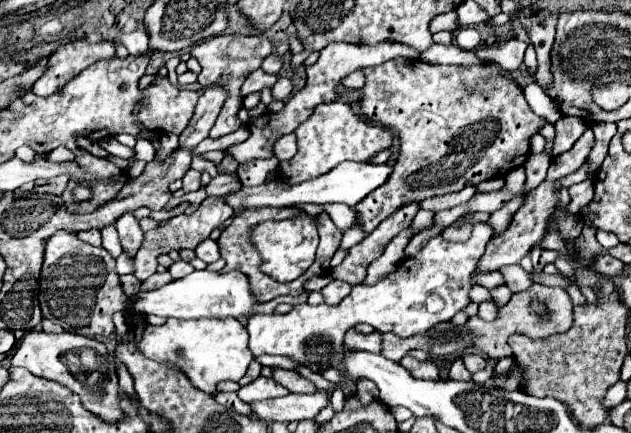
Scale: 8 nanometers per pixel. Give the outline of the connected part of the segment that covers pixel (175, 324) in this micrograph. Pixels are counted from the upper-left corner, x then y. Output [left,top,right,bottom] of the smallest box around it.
[138,318,254,392]

